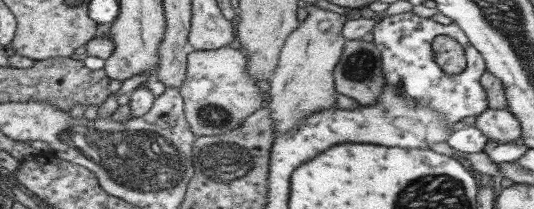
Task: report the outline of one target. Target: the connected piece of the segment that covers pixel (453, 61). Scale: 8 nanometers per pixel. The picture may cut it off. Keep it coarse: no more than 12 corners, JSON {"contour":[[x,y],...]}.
{"contour":[[438,35],[431,44],[434,62],[446,74],[465,67],[462,45]]}

